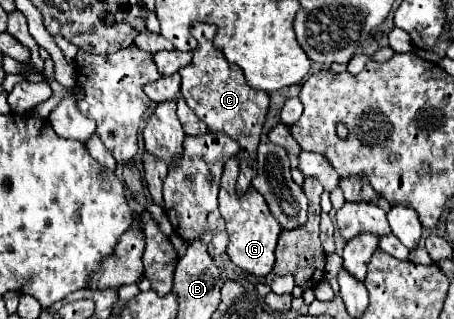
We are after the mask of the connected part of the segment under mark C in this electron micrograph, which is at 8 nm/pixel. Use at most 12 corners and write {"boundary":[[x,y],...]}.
{"boundary":[[215,25],[181,69],[181,95],[241,145],[237,189],[251,187],[269,95],[213,45]]}

